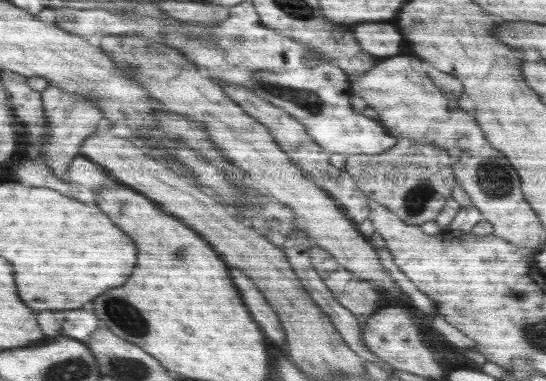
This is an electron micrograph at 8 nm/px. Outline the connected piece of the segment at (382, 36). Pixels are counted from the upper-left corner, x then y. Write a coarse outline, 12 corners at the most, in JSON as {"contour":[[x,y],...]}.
{"contour":[[356,25],[356,39],[378,58],[400,54],[396,27]]}

